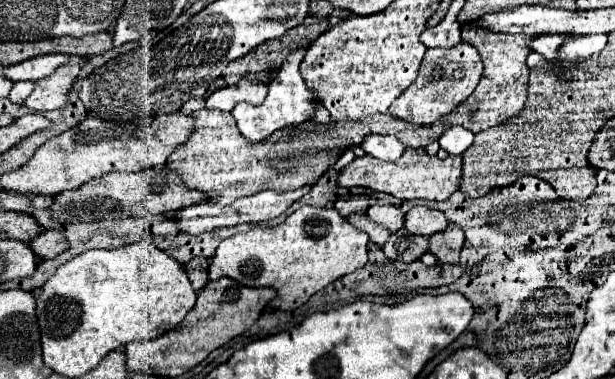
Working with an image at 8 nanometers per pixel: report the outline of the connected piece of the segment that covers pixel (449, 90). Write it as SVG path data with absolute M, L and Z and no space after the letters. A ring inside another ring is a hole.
M460 42L452 48L428 48L420 64L418 78L392 102L388 114L410 124L434 124L446 118L462 100L466 100L482 76L482 60L474 46Z

